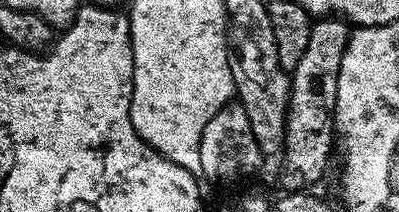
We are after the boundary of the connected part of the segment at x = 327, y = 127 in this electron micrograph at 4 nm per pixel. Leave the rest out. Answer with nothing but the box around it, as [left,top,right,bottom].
[280,16,351,192]

